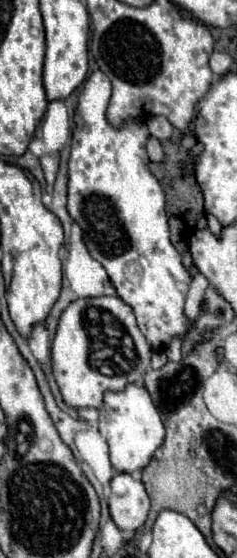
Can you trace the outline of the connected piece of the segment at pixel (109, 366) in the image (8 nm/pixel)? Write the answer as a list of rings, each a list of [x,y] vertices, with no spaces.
[[[119,297],[75,299],[63,311],[51,347],[51,365],[69,407],[101,407],[105,391],[123,391],[127,383],[141,383],[149,363],[151,347],[141,335],[131,307]]]

